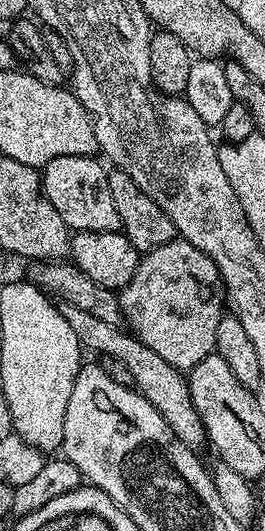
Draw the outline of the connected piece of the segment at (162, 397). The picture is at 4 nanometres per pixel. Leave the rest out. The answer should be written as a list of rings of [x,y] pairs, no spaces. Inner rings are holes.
[[[61,303],[59,310],[62,318],[66,318],[70,330],[74,330],[74,334],[78,334],[81,345],[87,351],[89,348],[92,352],[100,352],[101,357],[118,358],[124,363],[126,370],[130,370],[132,384],[136,391],[141,392],[148,399],[150,406],[154,406],[154,410],[158,410],[158,414],[162,414],[162,418],[166,418],[170,430],[174,430],[174,434],[187,448],[200,450],[200,447],[205,447],[204,423],[198,416],[194,398],[190,396],[188,377],[181,369],[170,366],[170,362],[166,362],[166,358],[162,358],[158,354],[158,350],[150,350],[150,346],[146,346],[146,342],[142,342],[120,324],[101,322],[99,318],[86,314],[86,310],[78,310],[78,306],[73,304]]]

